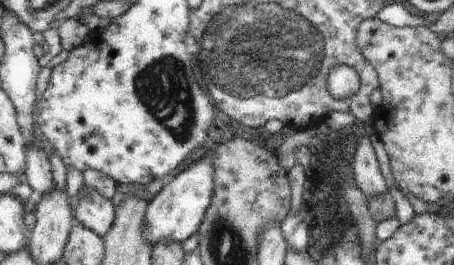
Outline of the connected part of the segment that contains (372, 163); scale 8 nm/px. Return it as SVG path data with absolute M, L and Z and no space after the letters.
M361 138L356 143L352 170L359 190L362 190L366 198L389 193L371 142L367 138Z

